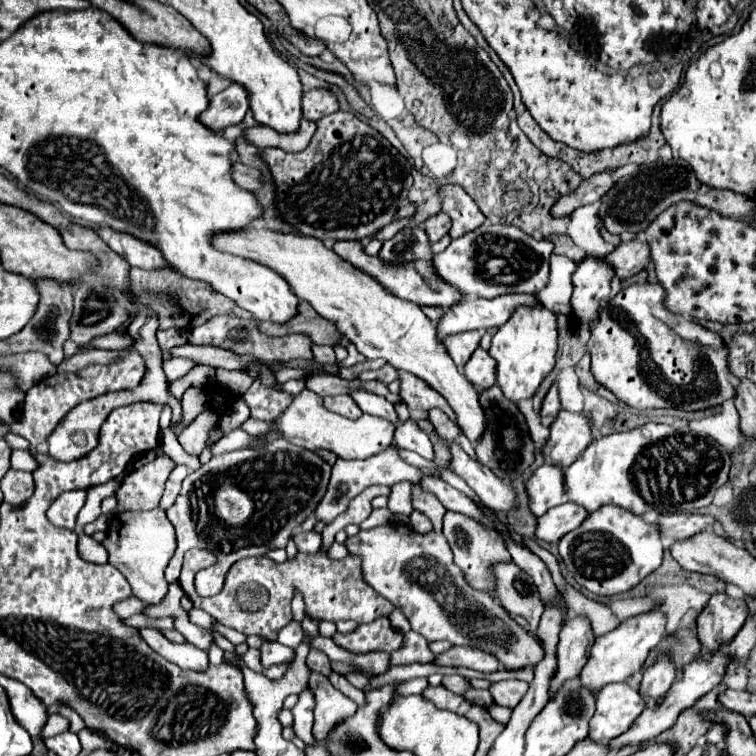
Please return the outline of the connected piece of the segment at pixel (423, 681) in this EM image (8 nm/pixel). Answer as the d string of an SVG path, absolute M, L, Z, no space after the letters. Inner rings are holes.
M413 678L413 680L401 682L399 688L397 688L397 692L401 692L401 694L421 694L427 686L429 686L427 678Z

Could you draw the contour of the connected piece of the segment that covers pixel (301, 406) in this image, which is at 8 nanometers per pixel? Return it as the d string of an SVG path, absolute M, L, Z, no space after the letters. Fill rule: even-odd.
M303 390L301 394L293 396L291 406L277 418L275 428L283 432L285 440L289 440L297 446L303 446L313 452L319 448L327 448L327 450L333 450L341 458L373 456L373 454L385 450L393 442L393 424L389 424L387 420L369 416L369 414L363 414L357 420L349 420L345 416L329 412L323 406L323 398L311 390Z

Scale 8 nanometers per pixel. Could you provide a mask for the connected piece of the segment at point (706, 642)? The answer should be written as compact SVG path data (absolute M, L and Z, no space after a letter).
M713 594L707 608L697 616L697 638L707 652L729 644L749 616L743 600L727 594Z

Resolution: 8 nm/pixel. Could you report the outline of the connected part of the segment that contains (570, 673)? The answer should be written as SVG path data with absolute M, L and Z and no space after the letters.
M571 614L559 634L557 644L557 668L551 678L549 696L555 696L557 690L563 688L567 680L573 680L579 676L581 668L585 666L585 660L589 658L589 650L595 642L595 636L591 632L589 620L583 616Z

